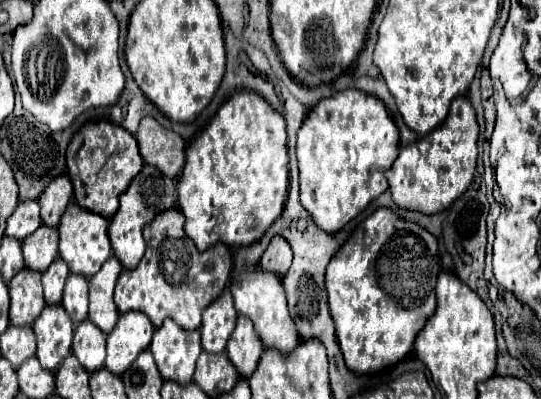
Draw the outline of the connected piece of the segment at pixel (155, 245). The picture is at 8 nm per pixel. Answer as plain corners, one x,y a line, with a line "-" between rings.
169,209
155,217
145,229
147,251
133,271
123,271
115,285
115,305
121,313
141,311
149,321
159,327
163,319
171,317
183,329
199,329
201,313
223,289
231,275
231,253
227,245
217,243
199,253
195,243
183,231
183,213

